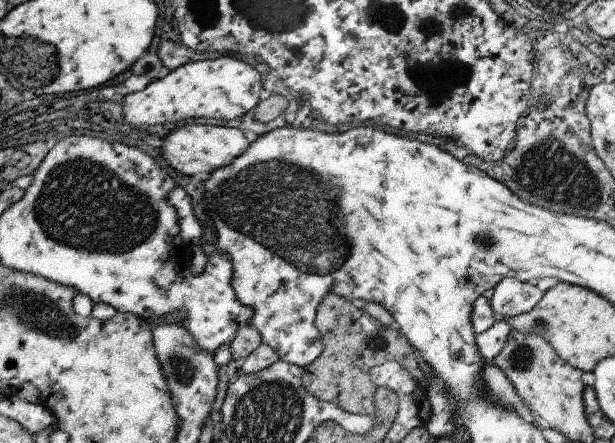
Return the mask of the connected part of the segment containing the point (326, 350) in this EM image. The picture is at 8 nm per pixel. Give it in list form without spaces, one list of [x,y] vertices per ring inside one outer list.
[[[327,293],[317,307],[315,326],[322,336],[323,350],[311,364],[303,367],[302,384],[314,397],[334,402],[346,411],[358,415],[372,415],[374,413],[375,383],[371,380],[370,370],[387,361],[398,362],[413,377],[420,386],[426,388],[428,381],[423,371],[418,367],[417,356],[413,352],[412,344],[406,336],[396,328],[384,327],[376,318],[373,318],[364,308],[359,309],[351,301],[335,293]]]

